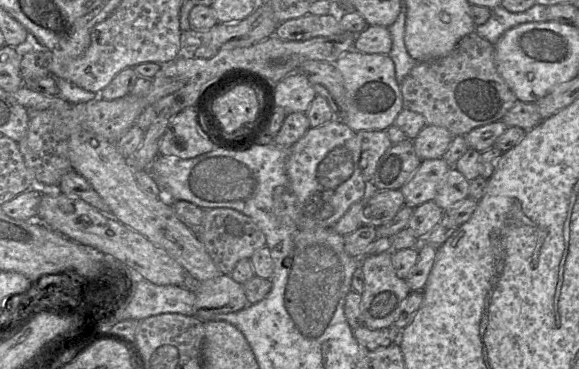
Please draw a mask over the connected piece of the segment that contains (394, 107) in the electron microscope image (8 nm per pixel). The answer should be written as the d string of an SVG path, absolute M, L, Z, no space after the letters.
M352 48L342 54L335 65L342 75L345 88L344 119L341 121L354 132L386 131L403 109L394 63L389 55L365 54Z

